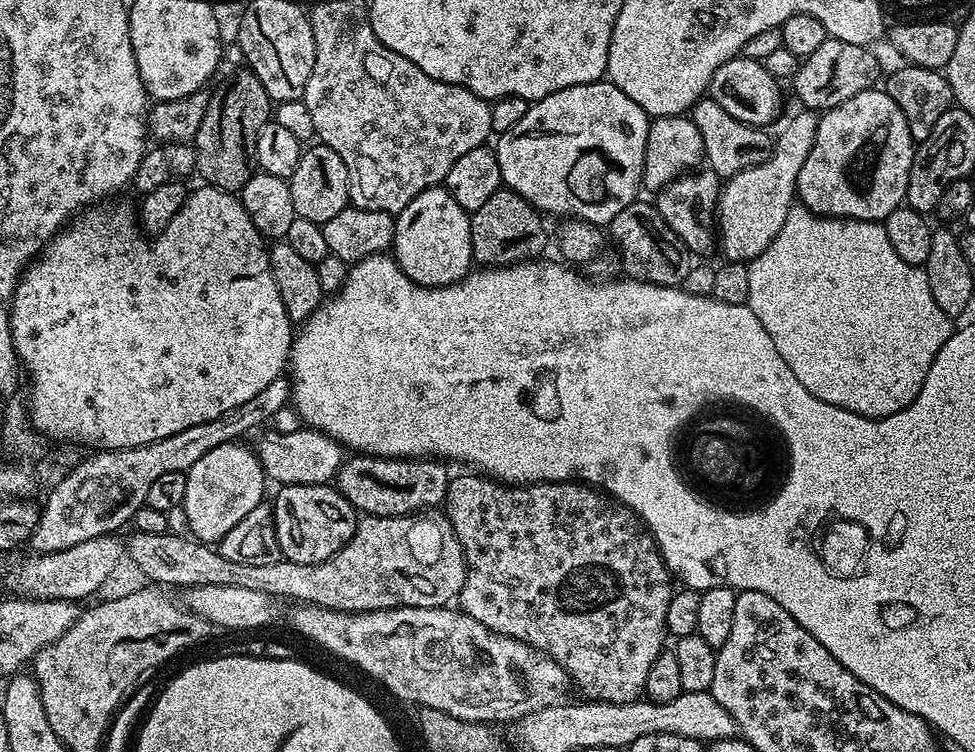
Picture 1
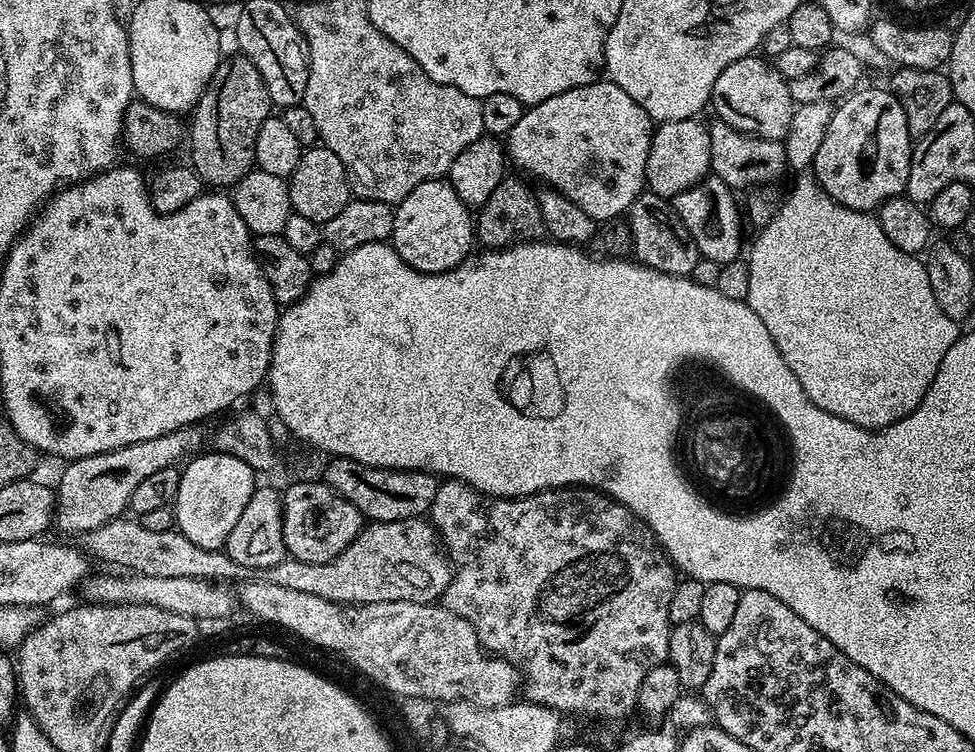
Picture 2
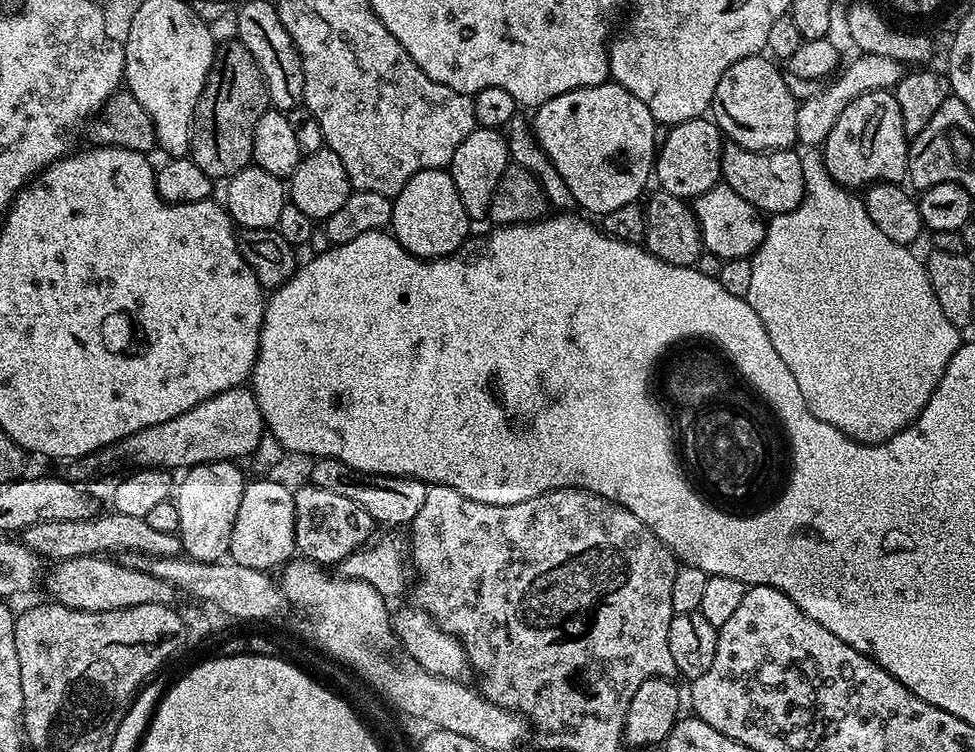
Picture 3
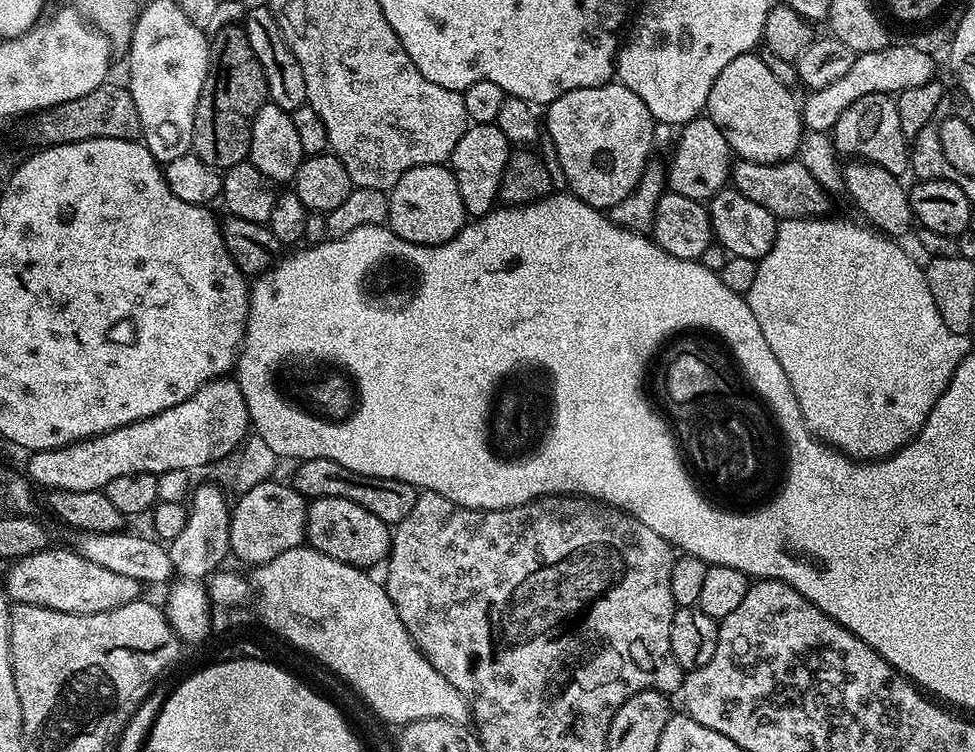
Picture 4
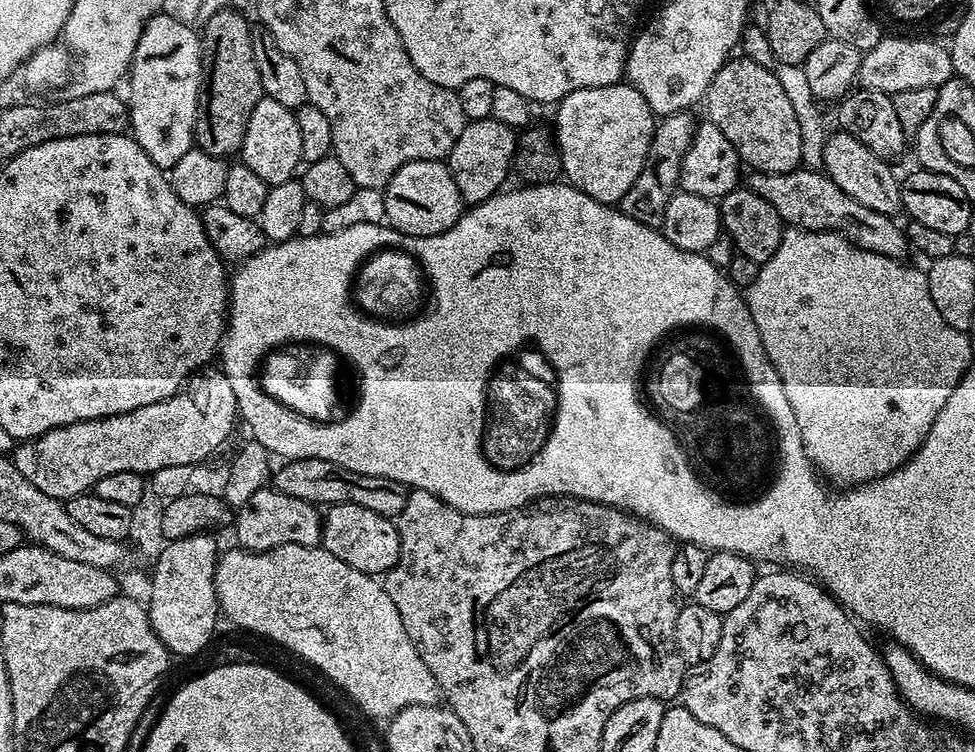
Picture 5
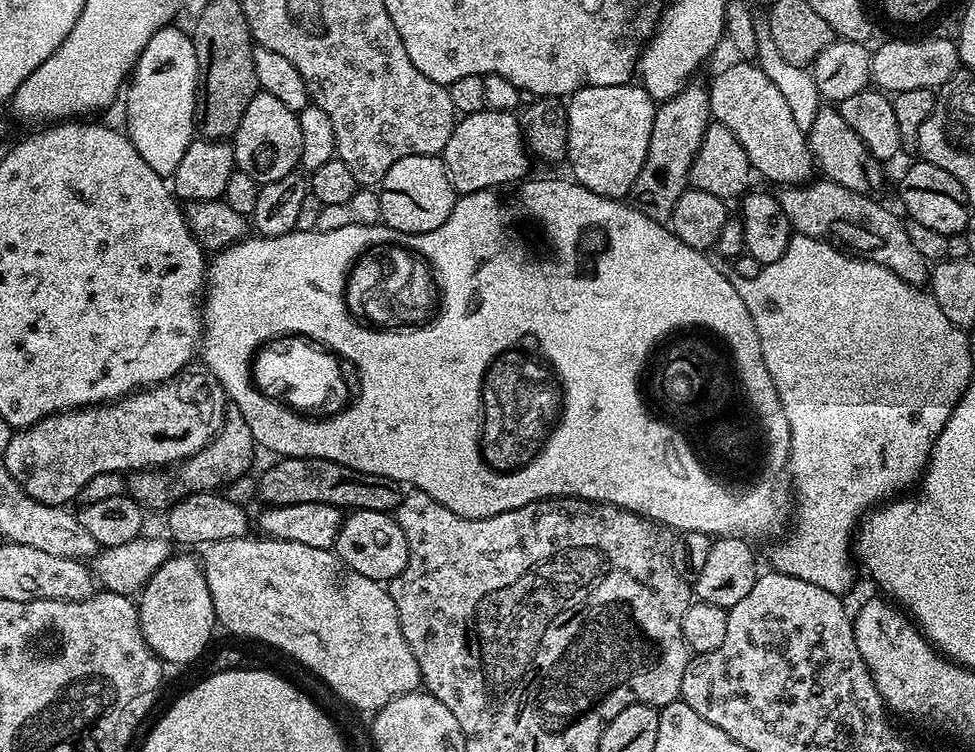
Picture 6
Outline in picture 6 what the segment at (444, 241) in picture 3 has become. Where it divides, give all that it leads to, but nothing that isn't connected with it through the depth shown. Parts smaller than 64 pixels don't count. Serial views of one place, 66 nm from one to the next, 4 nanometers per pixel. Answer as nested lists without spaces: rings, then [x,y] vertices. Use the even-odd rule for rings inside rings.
[[[407,156],[394,162],[394,166],[386,170],[378,191],[381,221],[406,234],[426,234],[430,230],[438,230],[438,226],[450,218],[458,199],[440,156]]]

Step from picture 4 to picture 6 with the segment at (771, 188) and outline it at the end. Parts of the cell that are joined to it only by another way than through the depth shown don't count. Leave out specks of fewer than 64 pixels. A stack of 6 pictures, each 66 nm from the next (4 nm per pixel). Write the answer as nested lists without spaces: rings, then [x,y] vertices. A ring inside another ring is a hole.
[[[816,178],[808,183],[781,187],[778,199],[786,218],[790,218],[793,233],[826,240],[862,260],[886,266],[886,270],[898,274],[902,282],[917,286],[929,283],[930,261],[910,242],[904,229],[904,220],[896,217],[886,205],[872,200],[876,198],[871,195],[846,190],[846,186],[838,186],[827,178]]]

